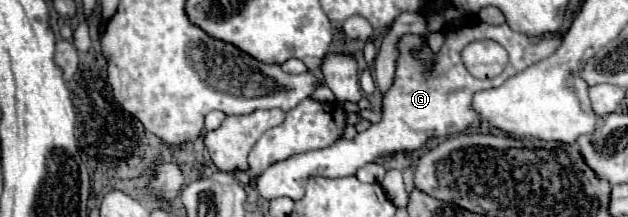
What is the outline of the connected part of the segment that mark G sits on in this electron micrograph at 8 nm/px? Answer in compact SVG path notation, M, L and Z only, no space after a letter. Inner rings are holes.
M485 22L463 24L459 28L451 26L449 30L445 28L443 36L445 36L445 44L435 54L435 60L419 60L419 58L415 58L413 52L427 48L427 36L403 34L397 44L399 58L397 58L395 78L393 78L393 84L389 86L389 90L383 94L381 120L377 124L371 124L365 132L359 132L353 140L339 138L339 142L335 142L335 146L327 146L323 150L311 150L311 152L303 152L303 154L293 154L287 160L275 162L255 180L259 194L265 200L273 200L279 196L289 196L293 200L301 200L305 194L305 182L311 176L323 176L323 178L353 176L361 166L373 162L377 156L395 154L401 150L417 150L429 138L445 138L449 134L467 130L469 126L479 122L479 116L471 108L471 98L475 92L501 86L513 74L551 56L561 44L561 40L553 38L553 36L529 42L529 38L525 34L511 30L507 24L491 26ZM485 38L499 42L509 54L507 68L491 80L479 80L479 78L471 76L461 62L461 50L469 42L485 40Z

